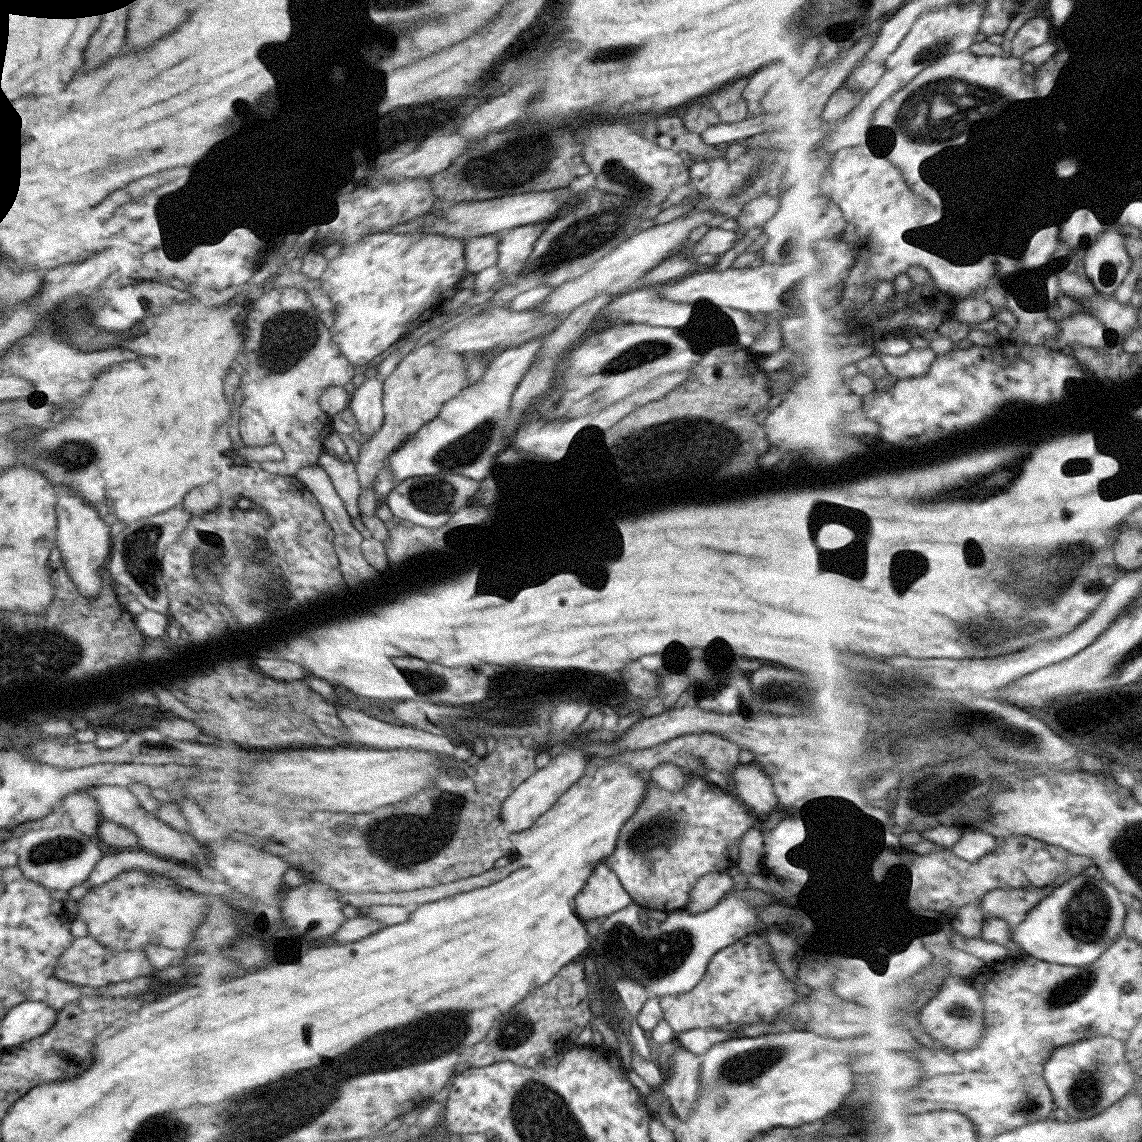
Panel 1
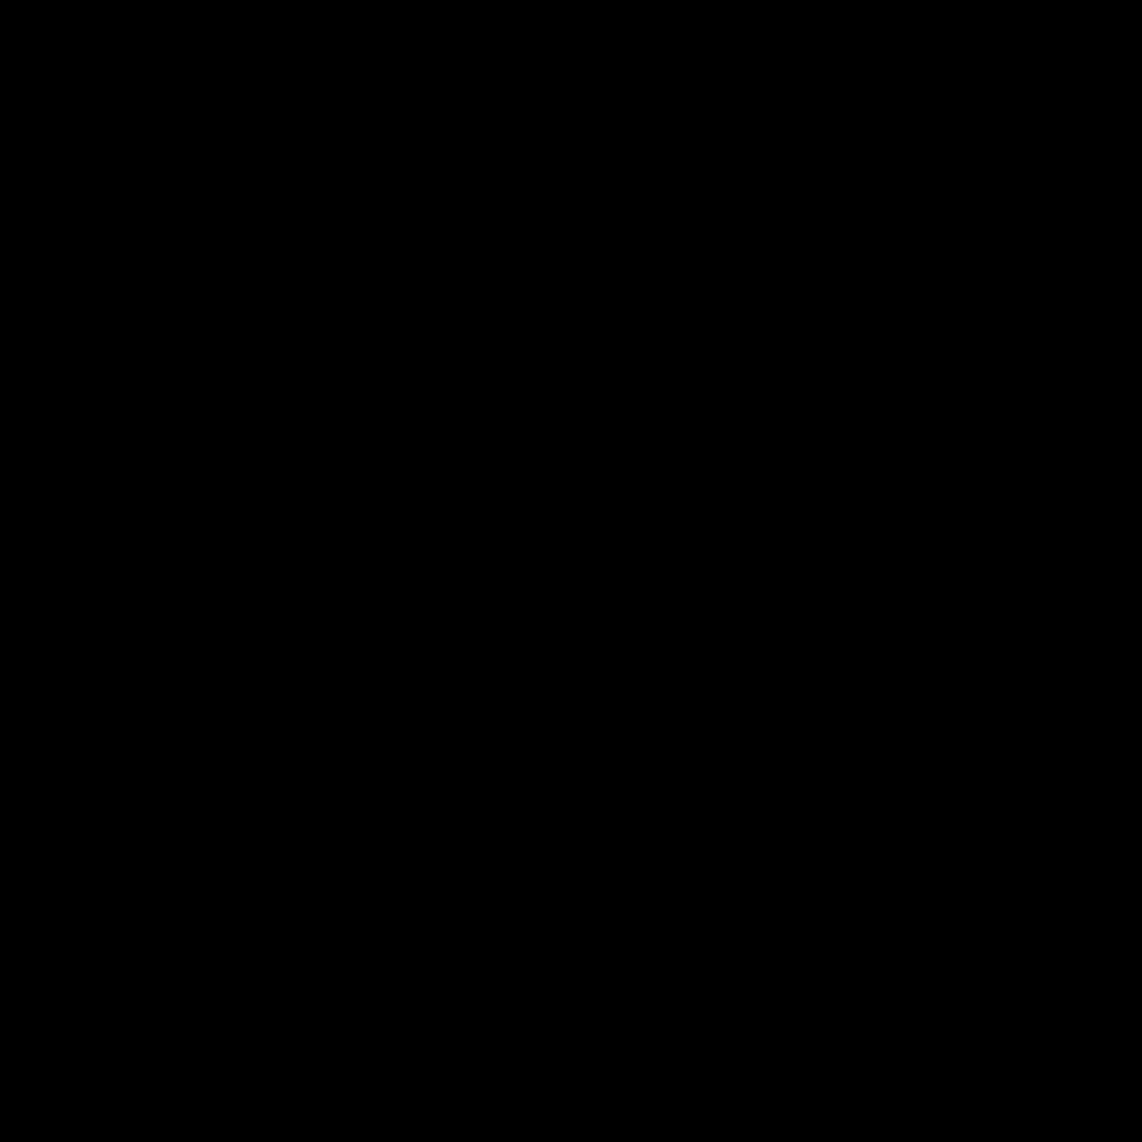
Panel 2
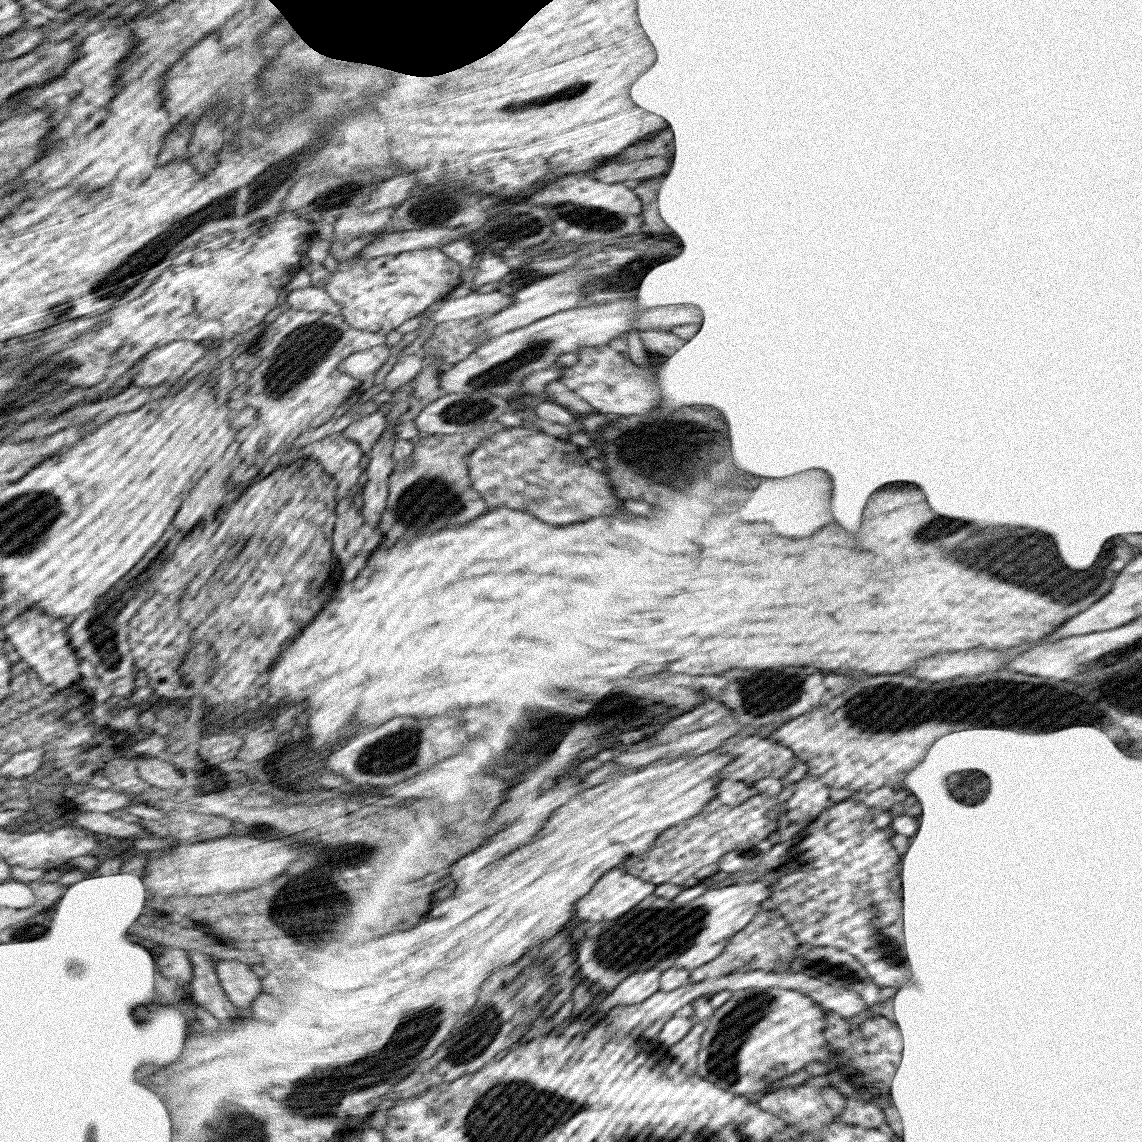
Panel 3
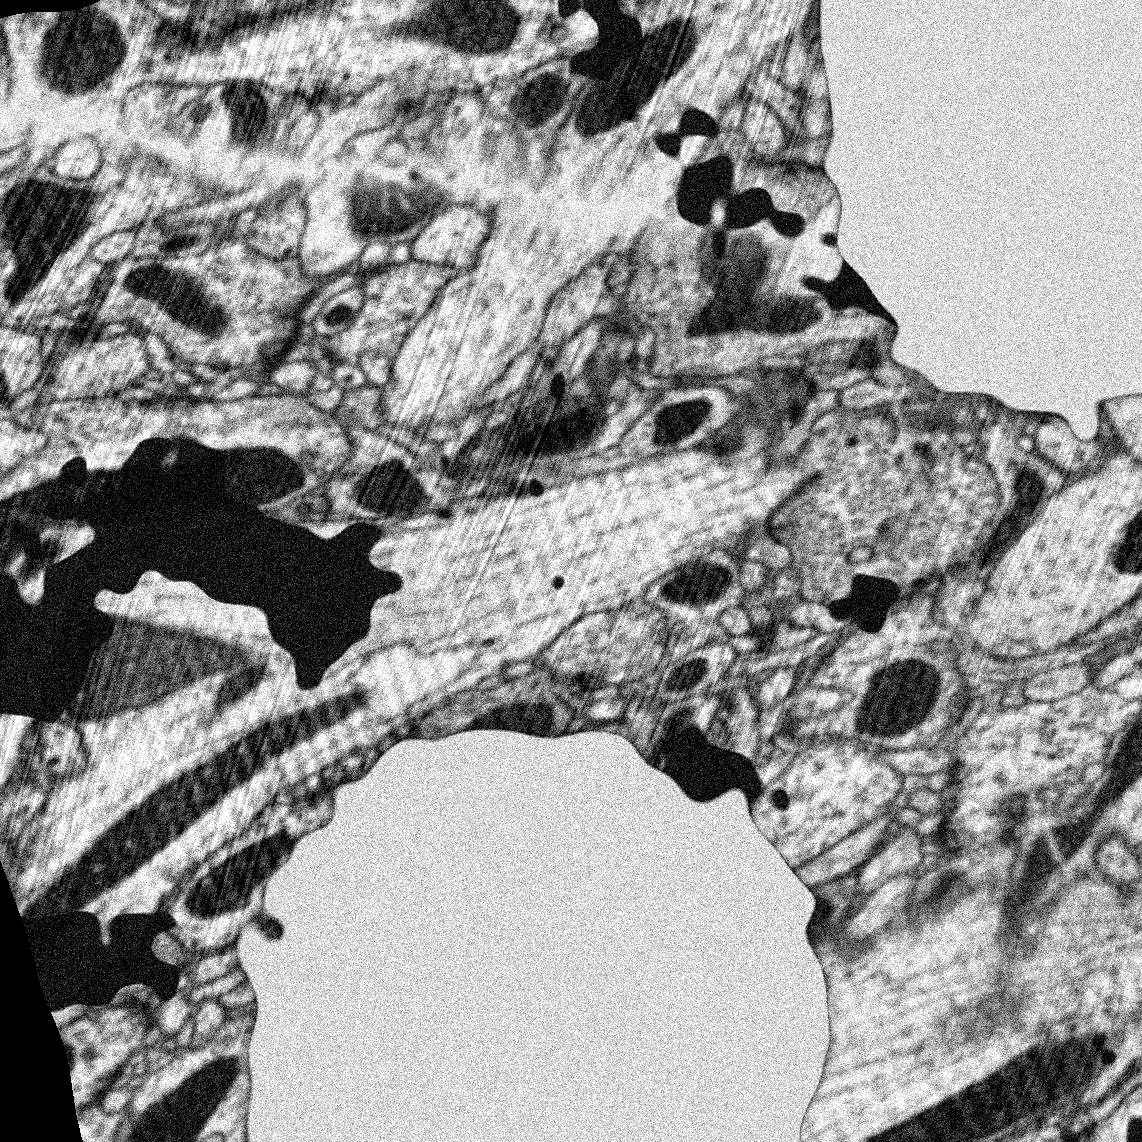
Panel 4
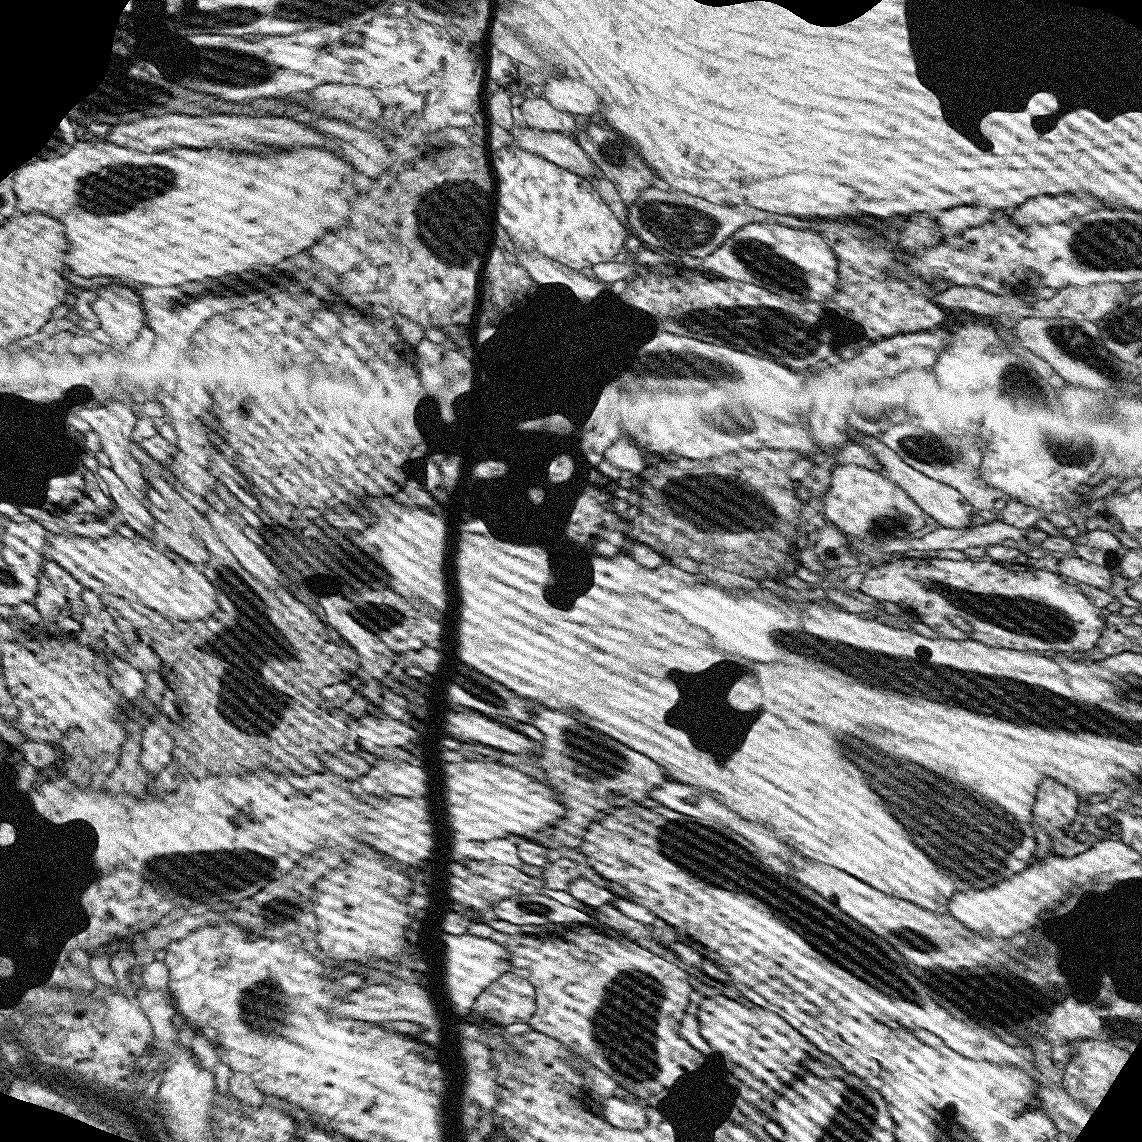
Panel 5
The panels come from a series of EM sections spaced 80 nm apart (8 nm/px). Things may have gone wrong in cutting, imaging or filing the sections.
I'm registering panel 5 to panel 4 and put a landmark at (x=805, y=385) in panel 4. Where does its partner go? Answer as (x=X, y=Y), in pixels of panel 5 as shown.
(x=269, y=539)

